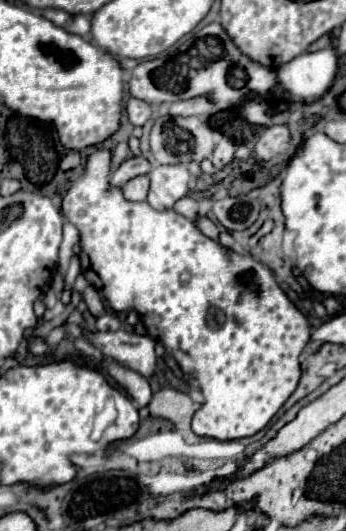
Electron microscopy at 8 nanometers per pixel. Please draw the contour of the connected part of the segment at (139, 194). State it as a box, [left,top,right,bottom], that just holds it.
[123,176,149,200]

